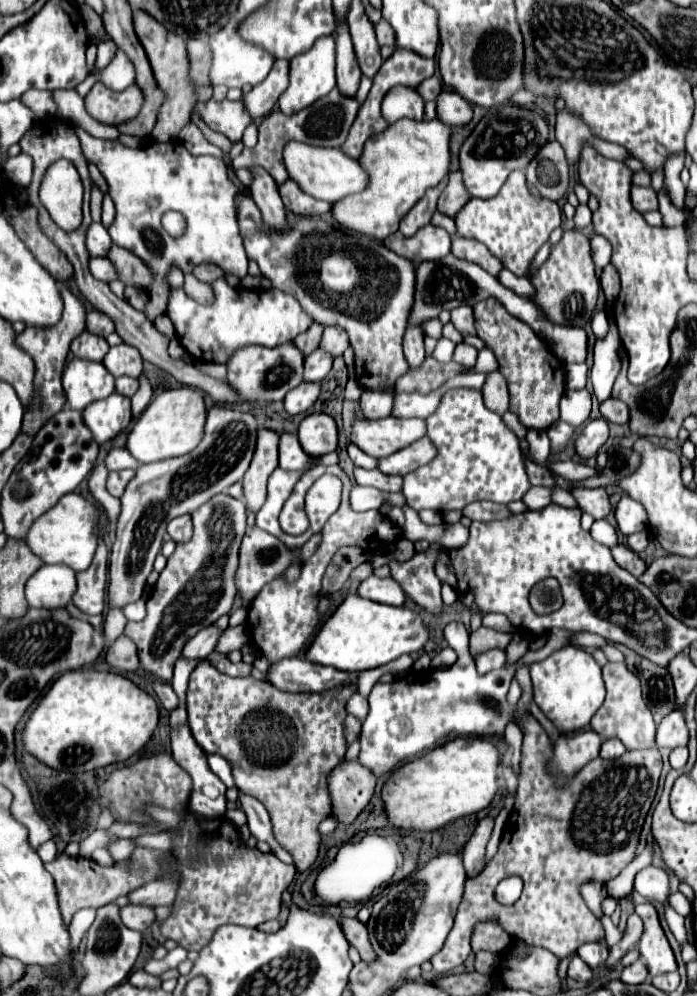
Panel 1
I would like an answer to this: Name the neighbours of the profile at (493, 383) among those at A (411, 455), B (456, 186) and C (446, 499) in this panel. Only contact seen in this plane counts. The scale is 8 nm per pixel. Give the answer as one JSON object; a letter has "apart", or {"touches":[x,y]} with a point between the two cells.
{"A":"apart","B":"apart","C":{"touches":[486,405]}}

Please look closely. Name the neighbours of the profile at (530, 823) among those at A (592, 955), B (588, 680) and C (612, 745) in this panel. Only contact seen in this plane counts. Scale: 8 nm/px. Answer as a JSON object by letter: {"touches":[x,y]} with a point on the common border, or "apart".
{"A":{"touches":[586,942]},"B":{"touches":[531,682]},"C":{"touches":[613,758]}}

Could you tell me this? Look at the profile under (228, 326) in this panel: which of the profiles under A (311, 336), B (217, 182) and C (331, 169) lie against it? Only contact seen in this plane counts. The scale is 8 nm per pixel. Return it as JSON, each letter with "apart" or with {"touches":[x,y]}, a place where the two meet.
{"A":{"touches":[302,332]},"B":{"touches":[167,300]},"C":"apart"}

